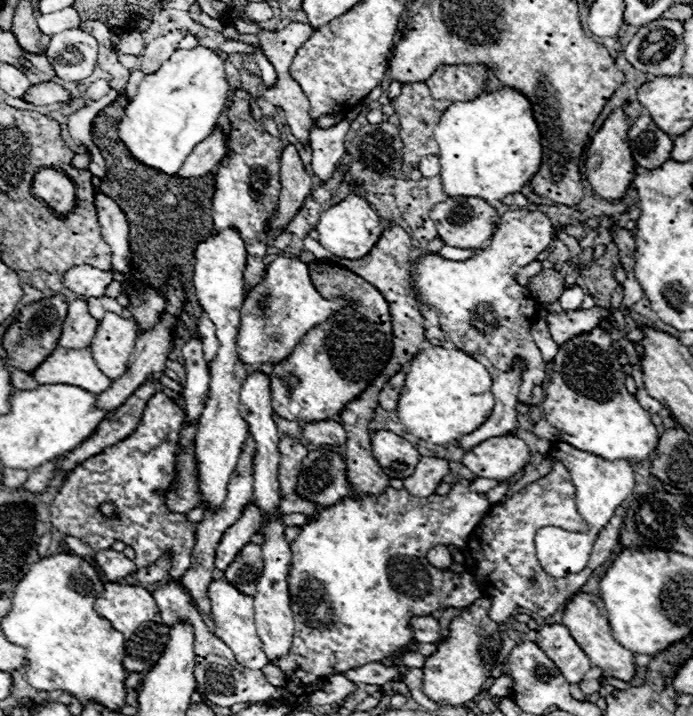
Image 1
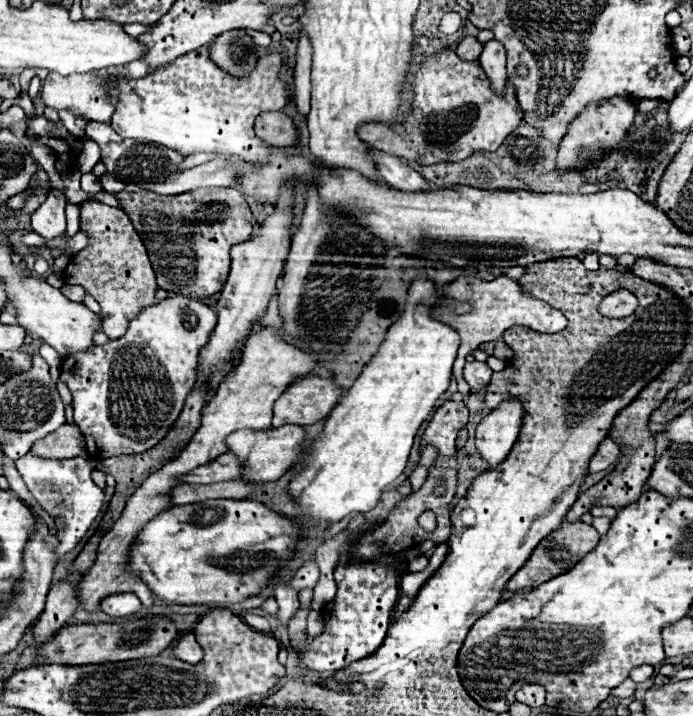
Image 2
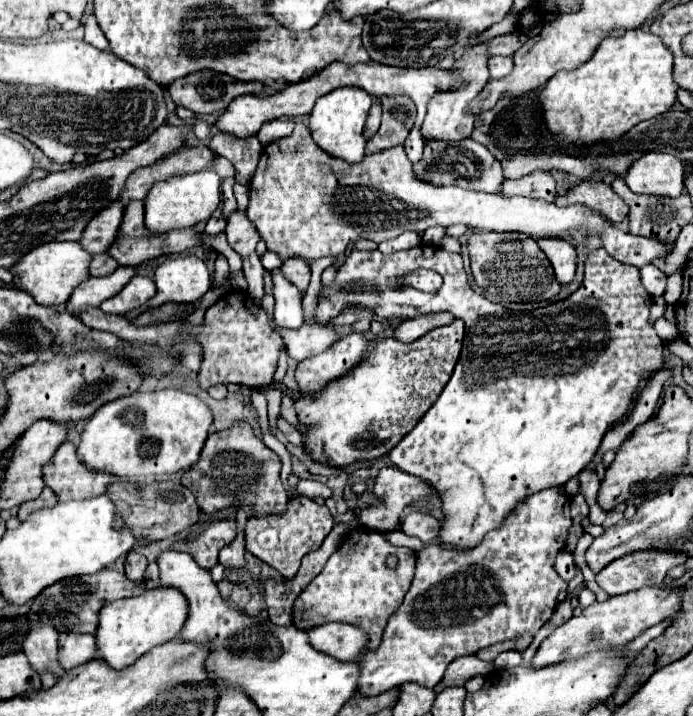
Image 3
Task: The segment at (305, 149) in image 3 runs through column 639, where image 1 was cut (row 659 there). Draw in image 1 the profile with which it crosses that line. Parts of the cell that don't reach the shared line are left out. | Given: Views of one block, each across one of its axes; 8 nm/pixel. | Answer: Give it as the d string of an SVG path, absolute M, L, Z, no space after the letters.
M214 580L208 586L208 598L212 604L212 620L216 626L214 634L234 652L238 664L252 670L262 670L268 664L268 658L262 650L262 642L254 626L254 598L236 592L236 588L232 588L232 584L228 584L226 580Z

